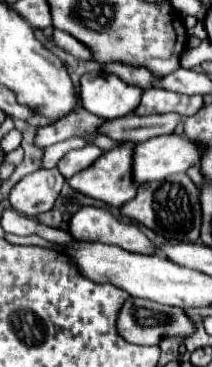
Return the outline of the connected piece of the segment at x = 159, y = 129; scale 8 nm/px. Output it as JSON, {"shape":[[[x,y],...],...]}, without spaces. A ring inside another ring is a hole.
{"shape":[[[164,113],[164,115],[126,115],[120,119],[104,121],[98,127],[98,133],[114,139],[114,141],[134,141],[142,143],[146,139],[172,133],[174,127],[180,123],[180,117],[176,113]]]}

